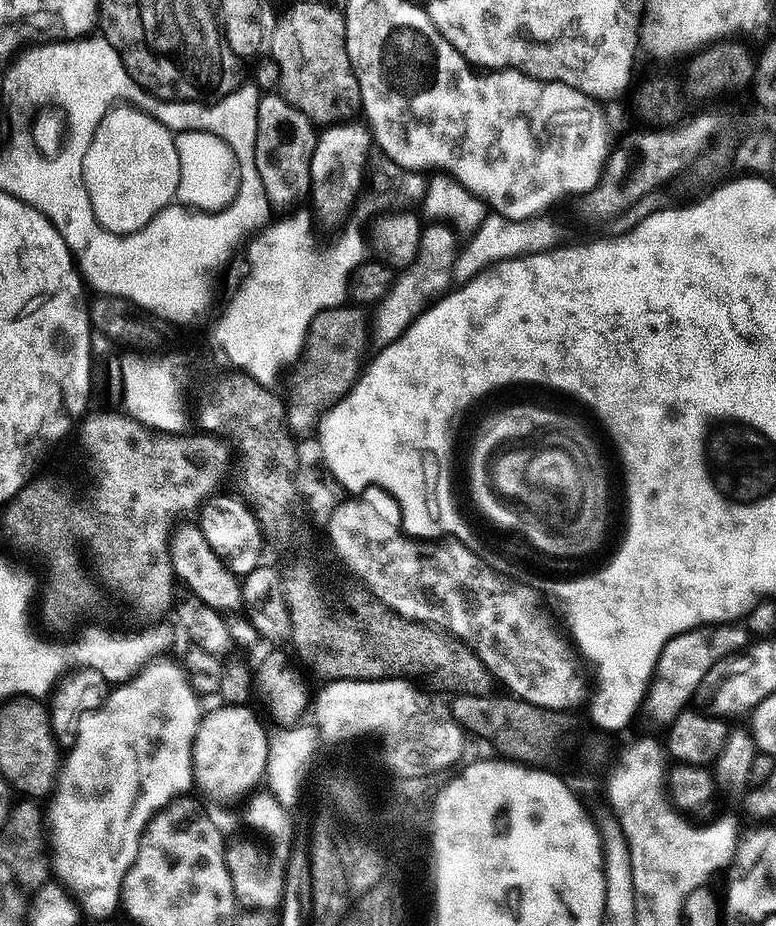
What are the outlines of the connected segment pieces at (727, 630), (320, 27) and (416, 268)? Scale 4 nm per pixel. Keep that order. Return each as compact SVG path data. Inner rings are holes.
M729 622L715 626L697 626L679 632L674 638L665 640L662 654L656 657L655 679L648 685L648 712L656 720L670 722L689 705L692 695L700 688L704 679L709 679L710 673L721 660L739 654L749 647L750 633L747 627L739 623ZM749 639L749 640L748 640ZM657 678L657 680L656 680Z
M333 6L314 16L302 16L296 22L296 30L270 30L266 40L267 47L272 47L272 60L280 75L279 95L285 96L317 126L347 121L360 99L358 78L346 54L346 42L340 44L340 32L346 34L346 26L340 28L343 21L343 11Z
M432 224L421 231L415 262L393 279L391 290L384 295L379 304L375 305L370 328L374 333L375 343L376 340L378 342L377 345L397 343L400 337L421 319L422 313L433 303L434 297L439 298L449 291L448 284L453 283L452 267L456 261L457 251L458 240L456 244L454 229L447 228L444 224Z

